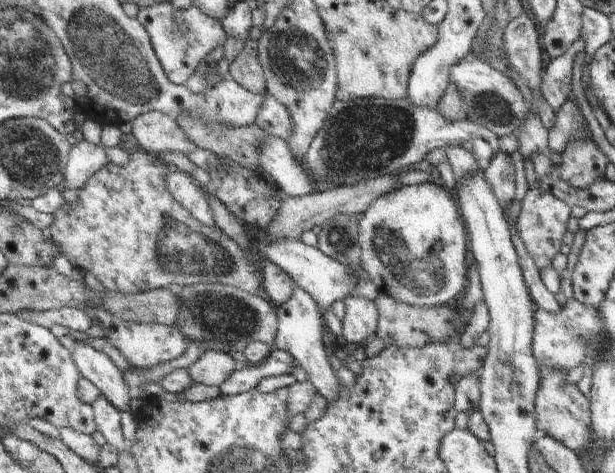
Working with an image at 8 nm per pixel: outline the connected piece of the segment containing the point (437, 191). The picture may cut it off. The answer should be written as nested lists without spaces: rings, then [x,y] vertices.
[[[439,179],[418,185],[400,186],[388,195],[380,195],[356,216],[356,221],[360,247],[359,267],[379,292],[410,307],[436,307],[459,303],[462,299],[460,291],[463,289],[464,293],[466,289],[466,272],[468,273],[473,257],[468,245],[468,233],[458,213],[456,198],[453,193],[444,190]]]

